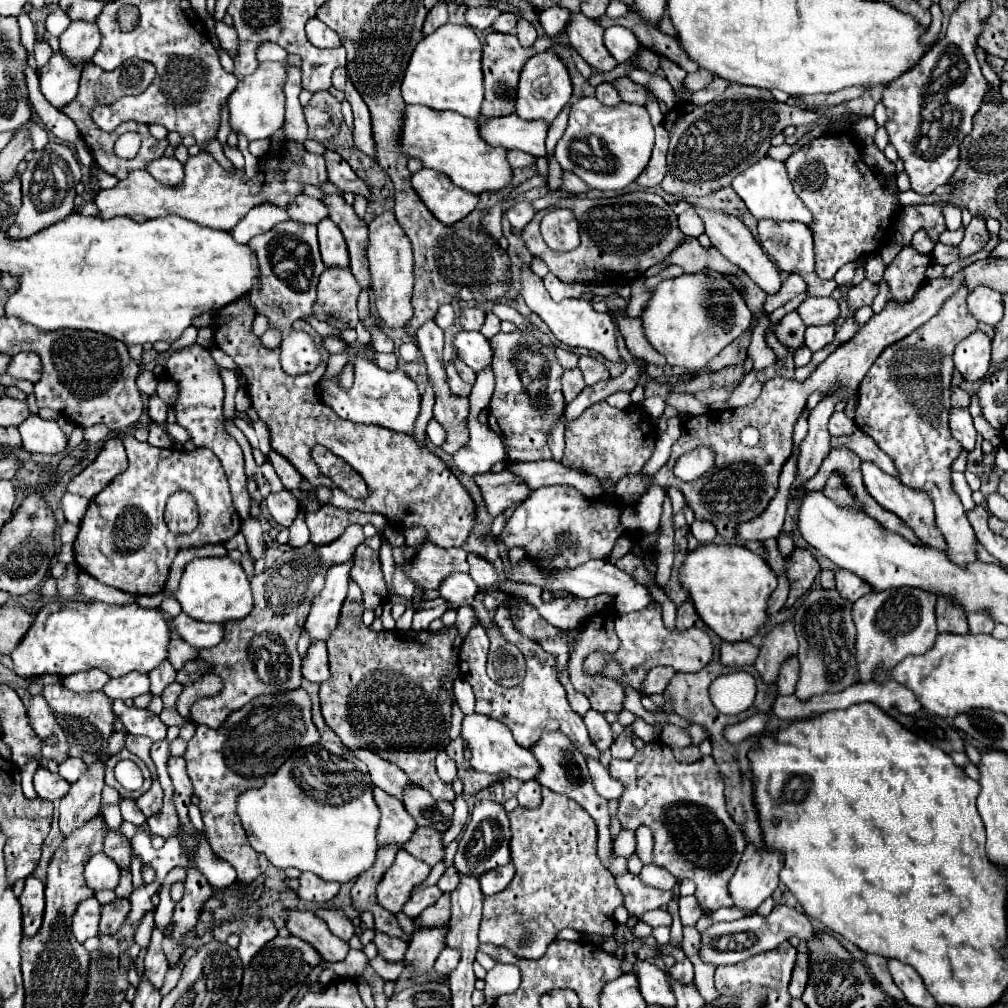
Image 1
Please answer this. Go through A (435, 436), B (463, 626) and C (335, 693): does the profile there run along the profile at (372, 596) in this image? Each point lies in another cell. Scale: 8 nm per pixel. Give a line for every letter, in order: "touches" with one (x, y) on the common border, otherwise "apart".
A: apart
B: apart
C: touches (359, 589)

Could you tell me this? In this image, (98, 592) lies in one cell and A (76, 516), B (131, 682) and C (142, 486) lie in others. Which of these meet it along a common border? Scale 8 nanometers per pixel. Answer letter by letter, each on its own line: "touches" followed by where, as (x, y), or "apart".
A: apart
B: apart
C: touches (105, 583)

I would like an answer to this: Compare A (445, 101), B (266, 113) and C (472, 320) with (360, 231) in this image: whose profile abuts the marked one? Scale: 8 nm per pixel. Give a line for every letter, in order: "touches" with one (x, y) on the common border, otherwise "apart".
A: apart
B: apart
C: apart

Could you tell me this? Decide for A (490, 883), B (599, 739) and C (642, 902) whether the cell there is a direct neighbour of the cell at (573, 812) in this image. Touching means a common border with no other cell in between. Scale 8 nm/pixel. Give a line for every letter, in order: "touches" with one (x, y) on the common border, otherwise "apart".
A: touches (509, 882)
B: apart
C: touches (618, 890)

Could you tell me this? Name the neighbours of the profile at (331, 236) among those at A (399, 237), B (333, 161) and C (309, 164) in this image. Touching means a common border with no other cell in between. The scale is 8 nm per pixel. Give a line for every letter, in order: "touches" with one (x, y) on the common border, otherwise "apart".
A: apart
B: apart
C: apart

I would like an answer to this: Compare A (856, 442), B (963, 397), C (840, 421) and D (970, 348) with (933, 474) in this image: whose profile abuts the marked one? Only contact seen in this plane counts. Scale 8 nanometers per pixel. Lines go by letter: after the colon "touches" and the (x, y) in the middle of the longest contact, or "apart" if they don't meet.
A: touches (881, 449)
B: touches (950, 397)
C: touches (854, 422)
D: touches (956, 347)

